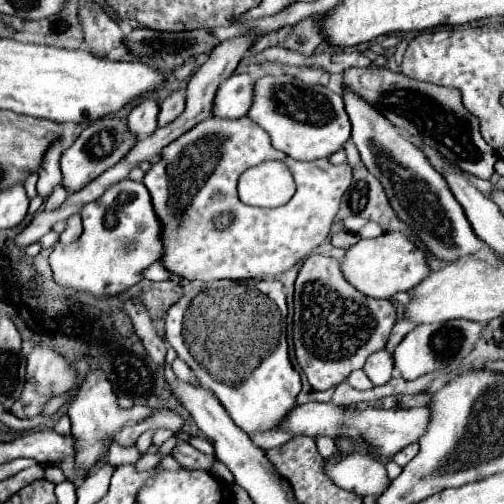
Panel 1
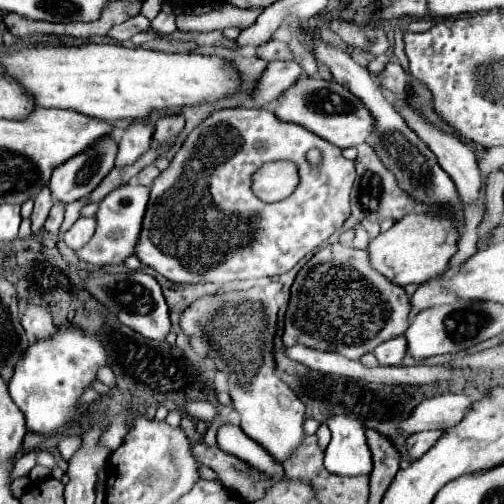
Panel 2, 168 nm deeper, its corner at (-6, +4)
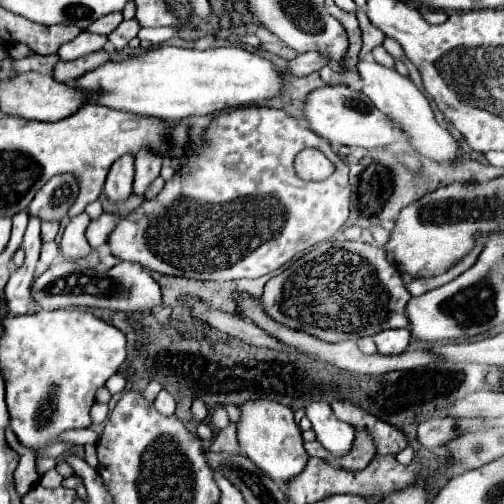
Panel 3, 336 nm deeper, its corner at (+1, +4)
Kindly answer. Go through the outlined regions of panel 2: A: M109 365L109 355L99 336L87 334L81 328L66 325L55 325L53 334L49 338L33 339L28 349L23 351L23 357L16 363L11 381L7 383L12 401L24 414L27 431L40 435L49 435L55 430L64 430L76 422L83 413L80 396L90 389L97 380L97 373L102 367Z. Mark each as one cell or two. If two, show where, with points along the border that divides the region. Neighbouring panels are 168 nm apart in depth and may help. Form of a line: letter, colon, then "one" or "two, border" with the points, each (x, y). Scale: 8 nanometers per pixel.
A: one

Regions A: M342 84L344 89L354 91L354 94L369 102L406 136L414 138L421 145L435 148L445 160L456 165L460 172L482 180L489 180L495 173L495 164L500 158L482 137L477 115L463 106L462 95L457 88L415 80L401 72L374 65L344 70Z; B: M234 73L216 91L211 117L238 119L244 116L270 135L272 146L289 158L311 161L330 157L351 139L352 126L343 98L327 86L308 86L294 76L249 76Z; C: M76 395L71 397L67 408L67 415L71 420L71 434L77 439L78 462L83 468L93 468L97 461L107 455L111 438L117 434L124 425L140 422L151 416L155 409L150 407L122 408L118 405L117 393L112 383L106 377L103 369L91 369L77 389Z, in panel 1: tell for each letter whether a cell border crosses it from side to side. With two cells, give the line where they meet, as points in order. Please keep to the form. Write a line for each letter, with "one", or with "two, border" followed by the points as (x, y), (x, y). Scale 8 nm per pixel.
A: one
B: two, border (256, 76), (252, 86), (252, 101), (247, 109), (247, 115)
C: one

